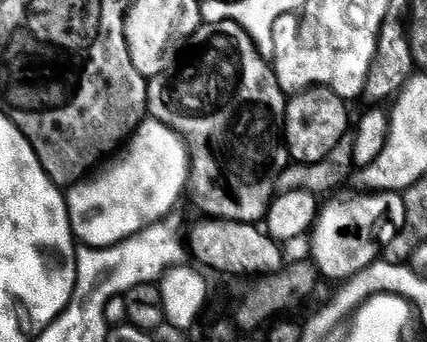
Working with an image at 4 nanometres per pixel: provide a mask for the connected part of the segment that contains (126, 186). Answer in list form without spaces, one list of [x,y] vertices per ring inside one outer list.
[[[143,120],[142,124],[130,134],[124,148],[117,156],[107,160],[93,175],[87,176],[76,185],[69,186],[65,198],[70,229],[83,246],[91,249],[103,249],[126,241],[132,235],[144,231],[149,225],[159,224],[166,219],[166,216],[173,211],[174,204],[184,197],[186,189],[184,183],[186,181],[187,184],[189,173],[190,157],[182,138],[159,121]]]

